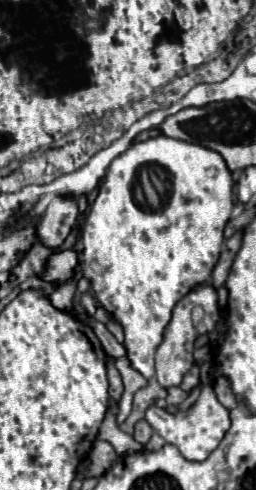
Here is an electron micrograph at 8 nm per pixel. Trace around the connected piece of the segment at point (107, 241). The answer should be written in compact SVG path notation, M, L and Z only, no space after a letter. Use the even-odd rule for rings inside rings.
M156 136L134 144L110 164L102 184L98 186L98 196L82 232L84 278L90 282L104 310L124 328L124 346L132 368L146 378L154 376L154 352L162 342L166 326L170 324L174 306L188 292L192 292L192 288L204 286L210 280L212 268L222 250L224 226L228 224L234 208L232 186L232 174L218 152L168 136ZM146 162L168 162L166 176L158 176L164 178L162 186L166 186L166 194L162 194L158 204L156 200L148 200L144 194L142 176L146 174L142 174L142 168L146 168Z

